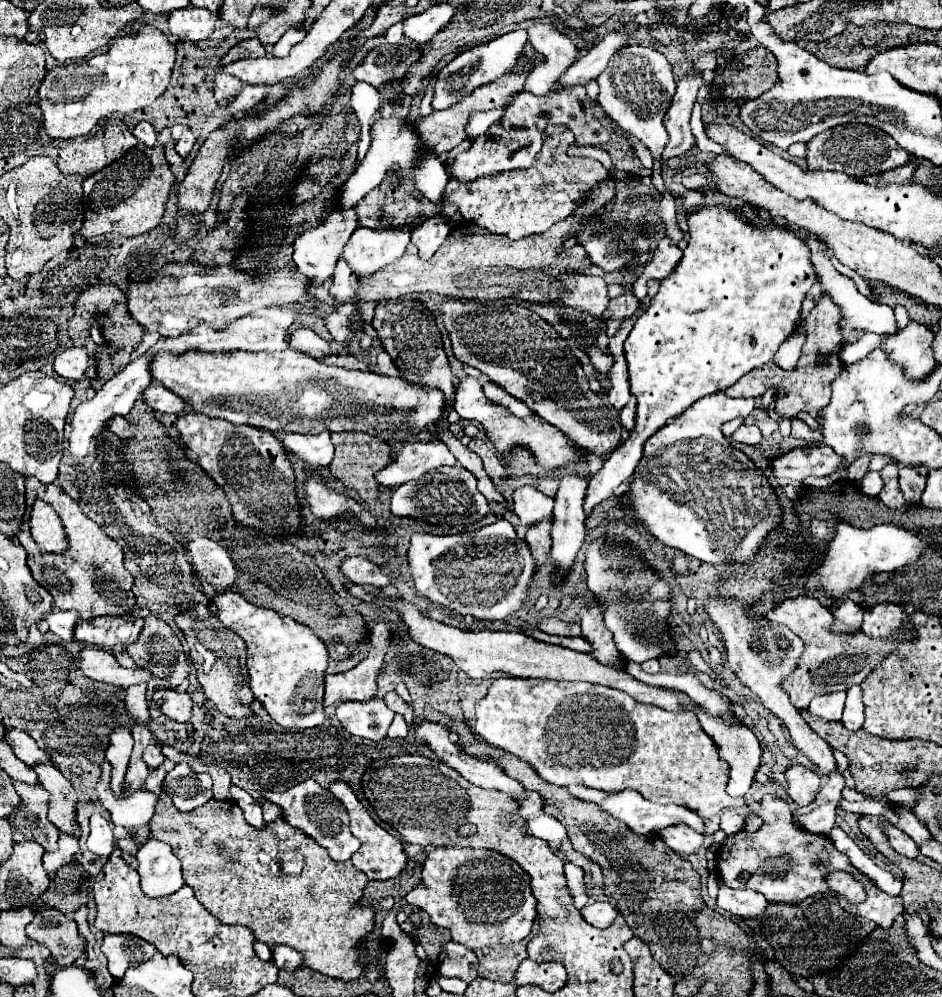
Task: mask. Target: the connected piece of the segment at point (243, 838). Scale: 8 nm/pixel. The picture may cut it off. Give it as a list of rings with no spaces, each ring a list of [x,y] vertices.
[[[167,793],[157,799],[157,809],[149,821],[149,837],[171,845],[183,867],[185,885],[189,885],[199,903],[225,925],[245,925],[253,931],[255,939],[265,941],[269,947],[289,945],[303,953],[303,965],[321,971],[329,977],[351,981],[363,973],[359,959],[359,943],[373,931],[375,911],[369,907],[357,907],[367,885],[367,875],[353,867],[351,861],[337,863],[329,857],[327,849],[311,841],[303,831],[277,819],[265,823],[263,829],[255,829],[243,817],[243,811],[235,801],[209,799],[205,805],[181,813],[171,803]]]

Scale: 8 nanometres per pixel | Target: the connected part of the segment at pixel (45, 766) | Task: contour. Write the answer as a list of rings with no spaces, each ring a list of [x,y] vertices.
[[[37,763],[37,765],[31,765],[31,769],[37,773],[39,785],[51,793],[49,821],[57,827],[59,823],[77,823],[75,821],[77,793],[71,787],[71,783],[61,775],[61,771],[51,763]]]

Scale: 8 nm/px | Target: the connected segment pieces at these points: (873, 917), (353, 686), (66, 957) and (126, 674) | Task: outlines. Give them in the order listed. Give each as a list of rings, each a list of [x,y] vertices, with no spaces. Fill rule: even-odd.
[[[851,871],[851,873],[855,875],[857,881],[863,883],[867,899],[861,905],[851,905],[851,903],[845,903],[845,899],[839,899],[841,907],[847,909],[853,915],[859,915],[859,917],[865,917],[869,921],[875,921],[883,929],[889,929],[893,925],[895,917],[903,913],[903,899],[883,893],[863,873],[859,873],[859,871]]]
[[[377,619],[371,625],[369,641],[373,647],[357,667],[345,673],[325,677],[325,705],[345,701],[369,701],[377,695],[377,673],[391,643],[389,623],[385,619]]]
[[[39,909],[27,925],[27,935],[45,945],[61,967],[69,967],[85,951],[77,923],[57,909]]]
[[[85,647],[79,651],[79,663],[77,667],[83,671],[85,677],[101,681],[101,683],[111,683],[115,687],[129,687],[135,683],[145,683],[151,679],[151,673],[145,669],[125,669],[117,663],[117,659],[99,647]]]

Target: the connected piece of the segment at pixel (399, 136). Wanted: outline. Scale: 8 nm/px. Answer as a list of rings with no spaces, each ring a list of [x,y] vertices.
[[[397,105],[395,113],[391,117],[383,117],[381,111],[375,113],[373,117],[373,127],[371,127],[371,137],[373,137],[373,145],[369,147],[365,159],[361,161],[361,165],[357,167],[355,173],[349,175],[347,183],[345,183],[345,191],[341,197],[341,205],[343,207],[355,207],[371,189],[375,189],[385,173],[387,167],[391,165],[399,165],[401,171],[411,177],[411,181],[415,181],[415,187],[433,203],[441,201],[441,193],[447,187],[447,173],[445,173],[445,165],[437,159],[435,153],[427,153],[427,157],[419,157],[419,145],[415,145],[415,133],[411,133],[411,125],[401,119],[397,115],[397,111],[401,109],[401,105]]]

